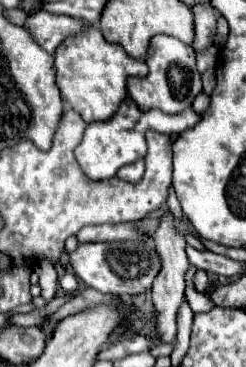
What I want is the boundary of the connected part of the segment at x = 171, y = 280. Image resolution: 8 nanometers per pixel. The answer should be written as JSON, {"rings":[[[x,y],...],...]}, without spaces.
{"rings":[[[164,212],[160,216],[158,228],[154,232],[154,248],[158,250],[158,256],[162,258],[162,270],[158,272],[158,278],[154,280],[152,286],[152,302],[158,314],[158,326],[156,326],[156,338],[160,342],[174,342],[176,340],[176,312],[184,300],[184,274],[188,268],[188,258],[186,258],[186,240],[180,234],[180,230],[174,224],[174,216],[170,212]]]}

